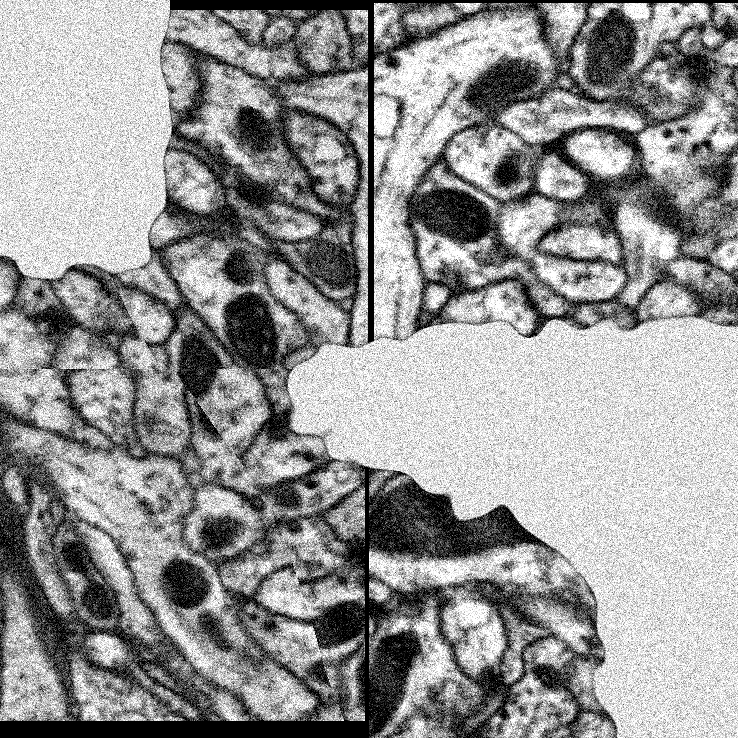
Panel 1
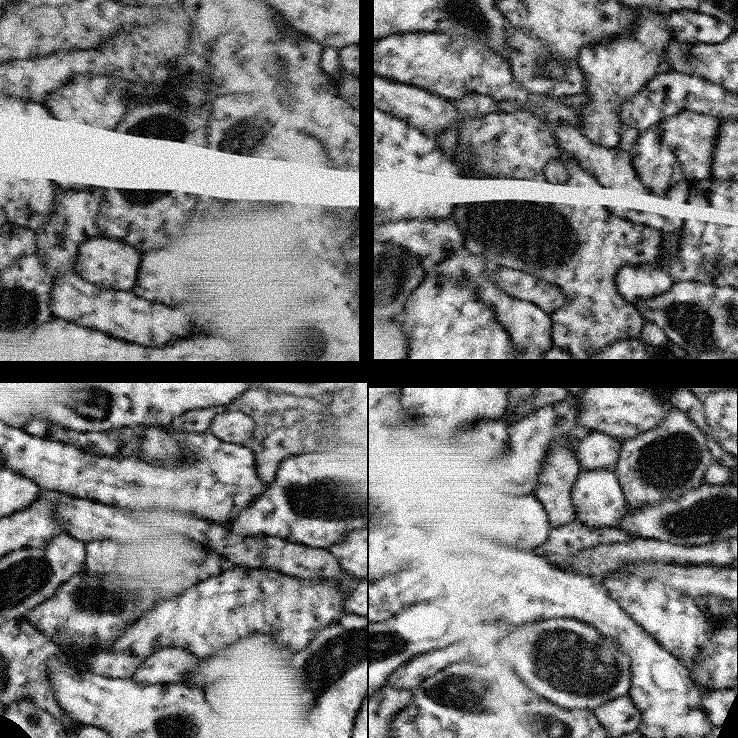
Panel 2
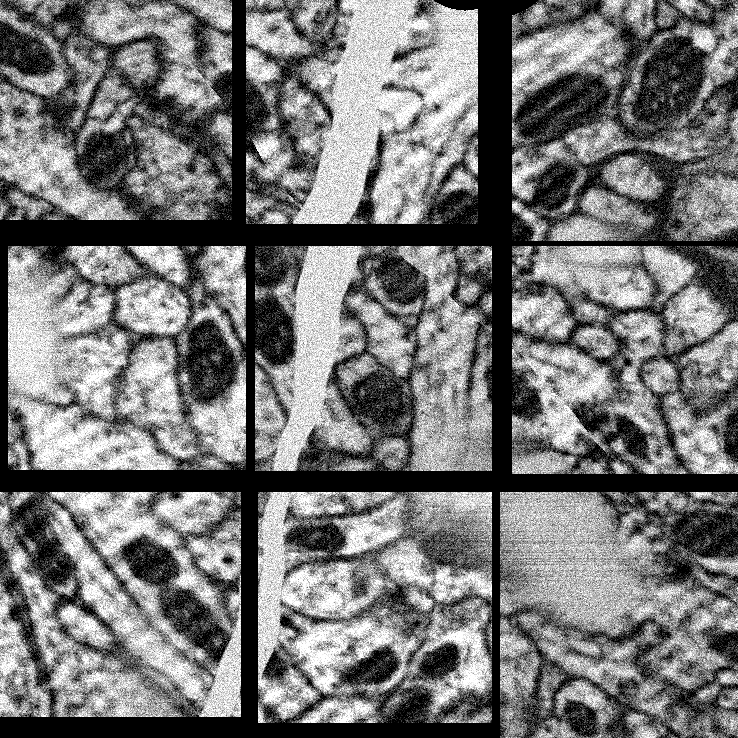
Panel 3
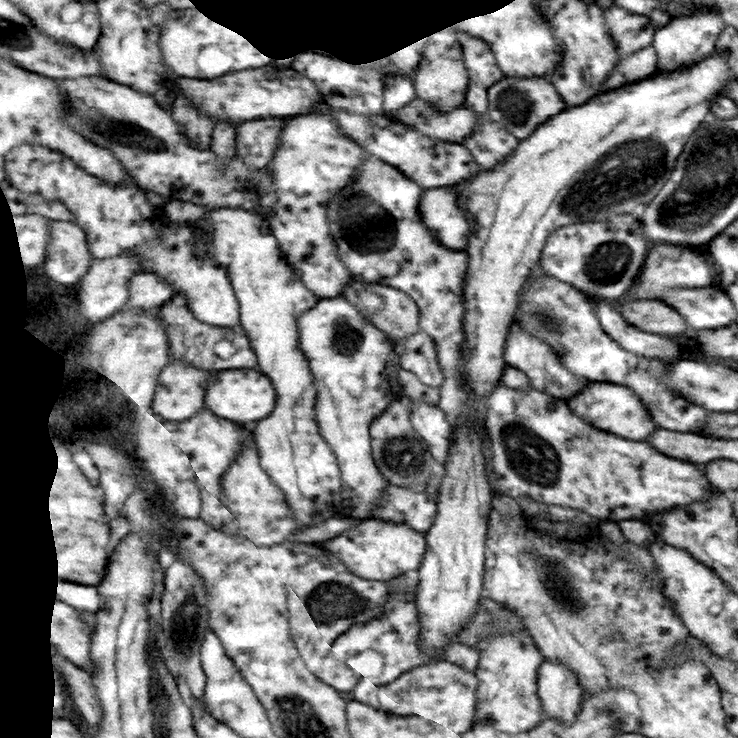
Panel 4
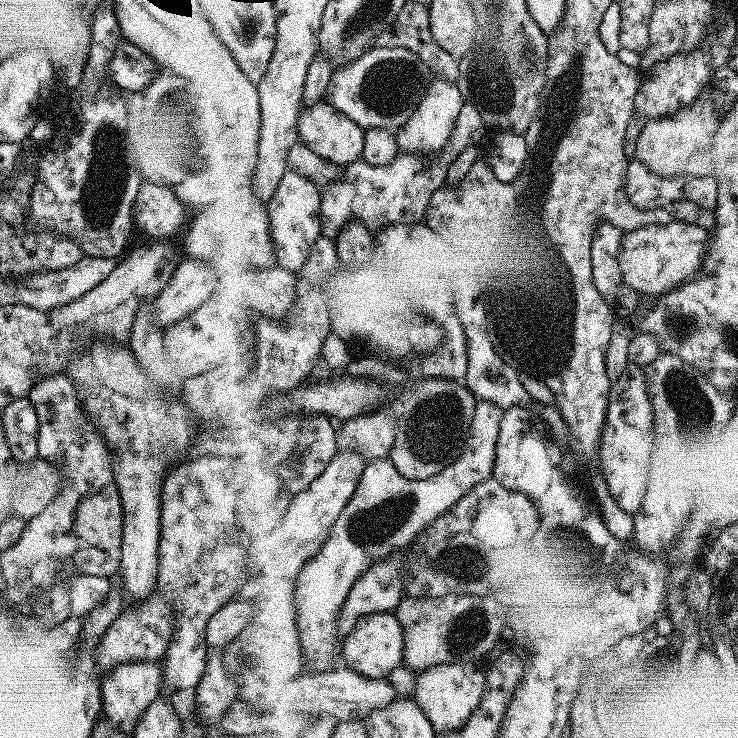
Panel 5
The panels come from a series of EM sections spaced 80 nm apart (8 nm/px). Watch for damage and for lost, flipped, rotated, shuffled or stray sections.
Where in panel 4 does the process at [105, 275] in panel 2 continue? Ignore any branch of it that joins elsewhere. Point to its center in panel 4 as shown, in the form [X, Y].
[245, 395]

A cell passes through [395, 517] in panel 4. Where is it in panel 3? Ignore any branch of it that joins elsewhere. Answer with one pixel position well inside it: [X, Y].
[294, 541]

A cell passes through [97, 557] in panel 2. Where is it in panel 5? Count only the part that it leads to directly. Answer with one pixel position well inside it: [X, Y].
[87, 590]

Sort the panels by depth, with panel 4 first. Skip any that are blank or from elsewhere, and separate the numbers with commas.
4, 3, 1, 5, 2

